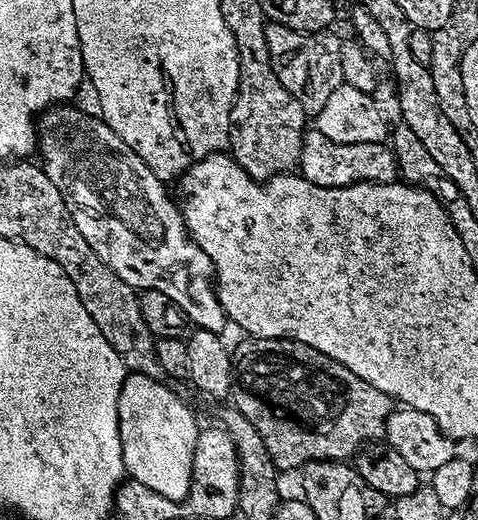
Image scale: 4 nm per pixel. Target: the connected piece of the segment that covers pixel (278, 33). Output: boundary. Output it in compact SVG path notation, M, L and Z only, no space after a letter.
M276 21L265 28L265 43L269 47L269 59L281 87L301 103L304 113L316 115L322 109L331 92L343 84L341 75L341 47L343 41L335 31L302 33L293 31Z

